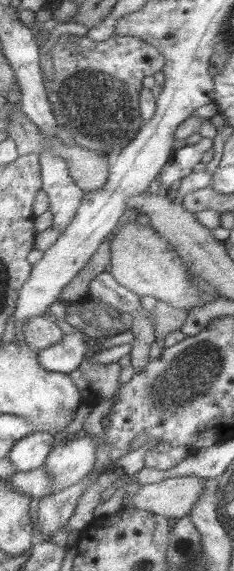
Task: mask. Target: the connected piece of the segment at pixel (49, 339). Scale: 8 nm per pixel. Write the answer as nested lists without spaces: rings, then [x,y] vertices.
[[[37,315],[33,317],[24,328],[29,346],[37,350],[48,349],[58,345],[65,340],[65,331],[61,325],[57,325],[55,319],[48,315]]]

